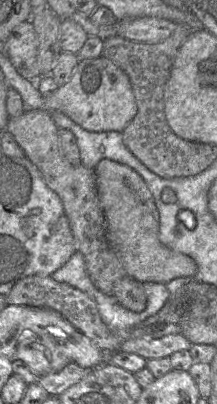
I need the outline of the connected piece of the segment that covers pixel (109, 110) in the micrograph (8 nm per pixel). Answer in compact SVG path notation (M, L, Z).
M104 56L86 59L78 63L71 79L50 95L44 96L44 110L59 111L67 115L83 129L91 132L120 132L137 114L137 103L128 76Z

